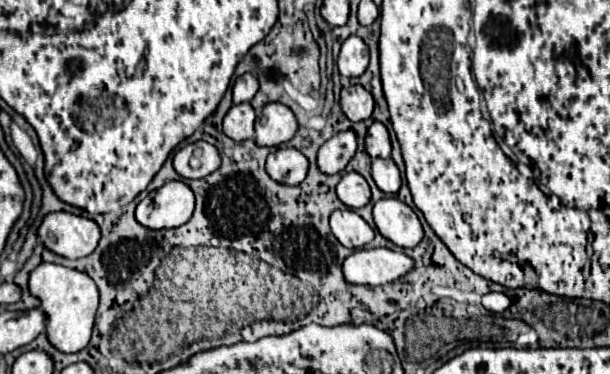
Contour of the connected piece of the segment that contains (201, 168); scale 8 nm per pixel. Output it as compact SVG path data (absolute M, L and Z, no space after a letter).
M192 142L174 154L174 170L188 180L212 174L220 166L220 152L208 142Z

